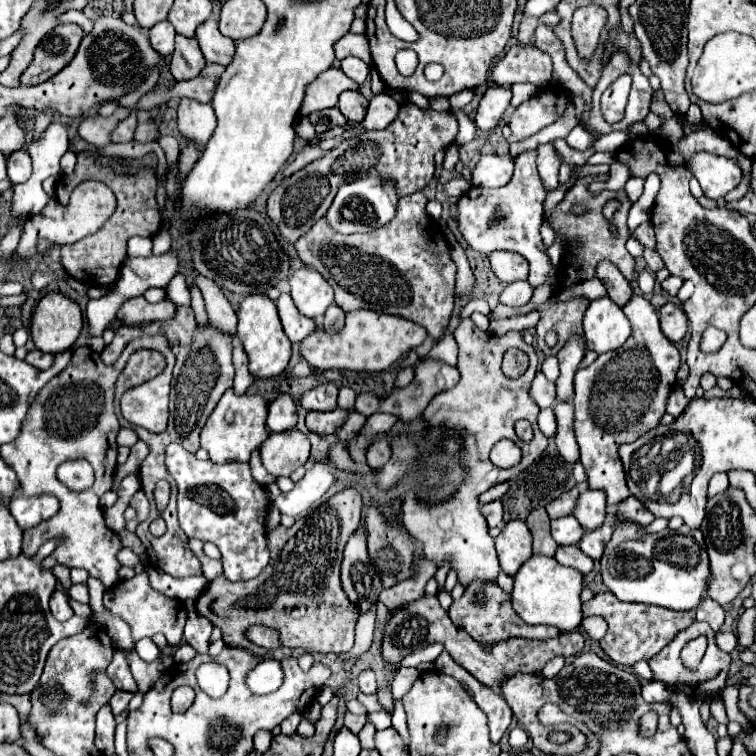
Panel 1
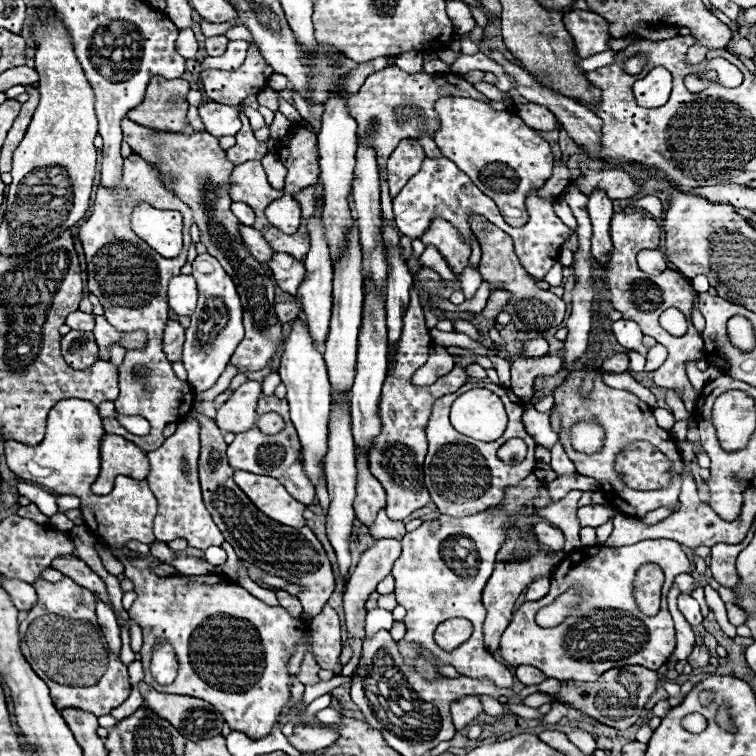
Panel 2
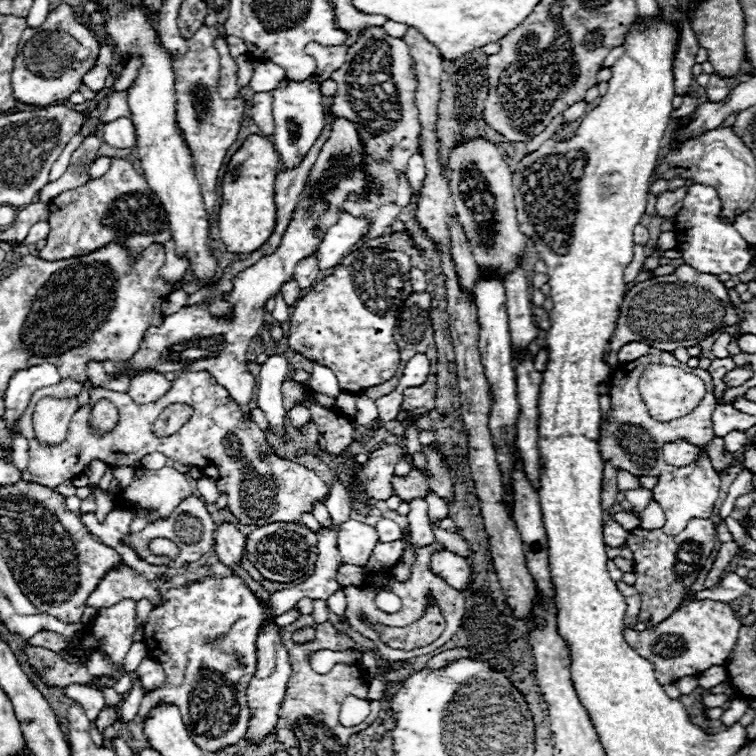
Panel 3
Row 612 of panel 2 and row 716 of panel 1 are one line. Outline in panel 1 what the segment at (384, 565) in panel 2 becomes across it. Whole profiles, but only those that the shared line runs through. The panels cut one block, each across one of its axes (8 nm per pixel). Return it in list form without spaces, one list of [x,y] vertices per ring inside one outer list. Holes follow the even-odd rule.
[[[346,712],[344,726],[346,726],[350,732],[358,734],[358,732],[360,732],[360,728],[364,726],[364,718],[362,718],[362,716],[356,716],[356,714],[352,714],[352,712]]]

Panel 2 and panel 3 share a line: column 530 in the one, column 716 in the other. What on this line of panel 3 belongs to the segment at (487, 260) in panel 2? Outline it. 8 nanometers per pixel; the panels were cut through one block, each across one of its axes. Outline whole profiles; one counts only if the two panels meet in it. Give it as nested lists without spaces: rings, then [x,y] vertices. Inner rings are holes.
[[[678,266],[678,270],[670,276],[656,276],[652,280],[640,282],[630,288],[630,292],[624,296],[624,302],[620,306],[620,318],[616,332],[612,334],[612,340],[608,344],[608,354],[618,354],[618,350],[628,342],[648,342],[654,348],[660,350],[676,350],[676,348],[688,348],[700,344],[706,336],[712,332],[724,328],[724,326],[736,326],[740,322],[740,316],[736,314],[736,308],[732,306],[726,286],[712,274],[696,272],[692,266]]]

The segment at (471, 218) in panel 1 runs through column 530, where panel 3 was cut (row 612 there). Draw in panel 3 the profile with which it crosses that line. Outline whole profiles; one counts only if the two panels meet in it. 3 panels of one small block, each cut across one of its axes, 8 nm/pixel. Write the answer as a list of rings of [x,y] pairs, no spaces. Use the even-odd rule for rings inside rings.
[[[324,526],[318,534],[318,562],[314,576],[310,576],[306,582],[298,584],[296,590],[278,590],[270,594],[270,606],[264,606],[260,598],[240,580],[238,576],[228,576],[228,578],[208,578],[204,582],[192,582],[188,590],[182,588],[172,588],[164,592],[164,604],[160,608],[154,608],[146,620],[144,628],[144,644],[148,650],[150,658],[156,658],[164,670],[166,670],[166,684],[164,688],[158,688],[156,692],[148,694],[142,700],[142,706],[138,710],[140,718],[148,718],[150,710],[160,704],[174,704],[180,708],[182,720],[188,726],[190,738],[206,752],[218,752],[226,746],[238,744],[238,740],[244,738],[248,730],[248,720],[250,720],[250,710],[246,696],[240,692],[246,692],[250,678],[256,672],[256,636],[258,628],[264,620],[270,616],[278,616],[280,612],[288,612],[290,608],[296,606],[298,600],[302,598],[322,598],[326,600],[330,594],[338,590],[336,574],[338,568],[344,564],[342,556],[336,546],[336,526]]]

